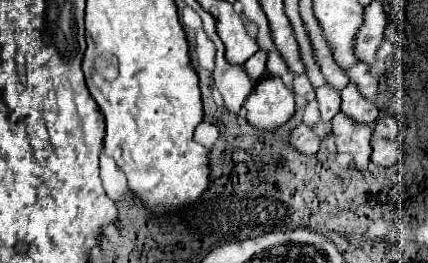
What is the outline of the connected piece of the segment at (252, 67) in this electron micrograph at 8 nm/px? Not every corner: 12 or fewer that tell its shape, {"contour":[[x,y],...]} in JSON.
{"contour":[[259,49],[247,59],[245,69],[259,81],[267,69],[267,53]]}

